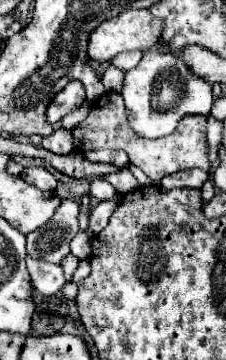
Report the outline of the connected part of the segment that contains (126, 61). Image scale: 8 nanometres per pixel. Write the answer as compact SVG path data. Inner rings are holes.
M123 52L123 54L115 56L115 58L111 58L111 64L115 68L127 72L127 70L135 68L139 64L139 60L141 60L141 52Z

